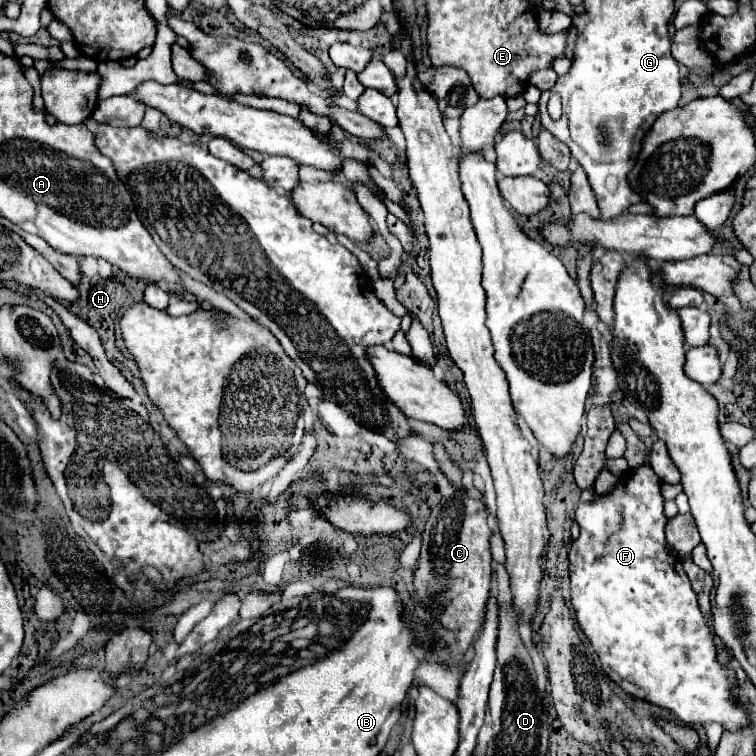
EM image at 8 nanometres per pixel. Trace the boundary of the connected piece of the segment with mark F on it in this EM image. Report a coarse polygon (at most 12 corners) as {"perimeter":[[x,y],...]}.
{"perimeter":[[641,463],[579,503],[571,605],[603,671],[751,727]]}

